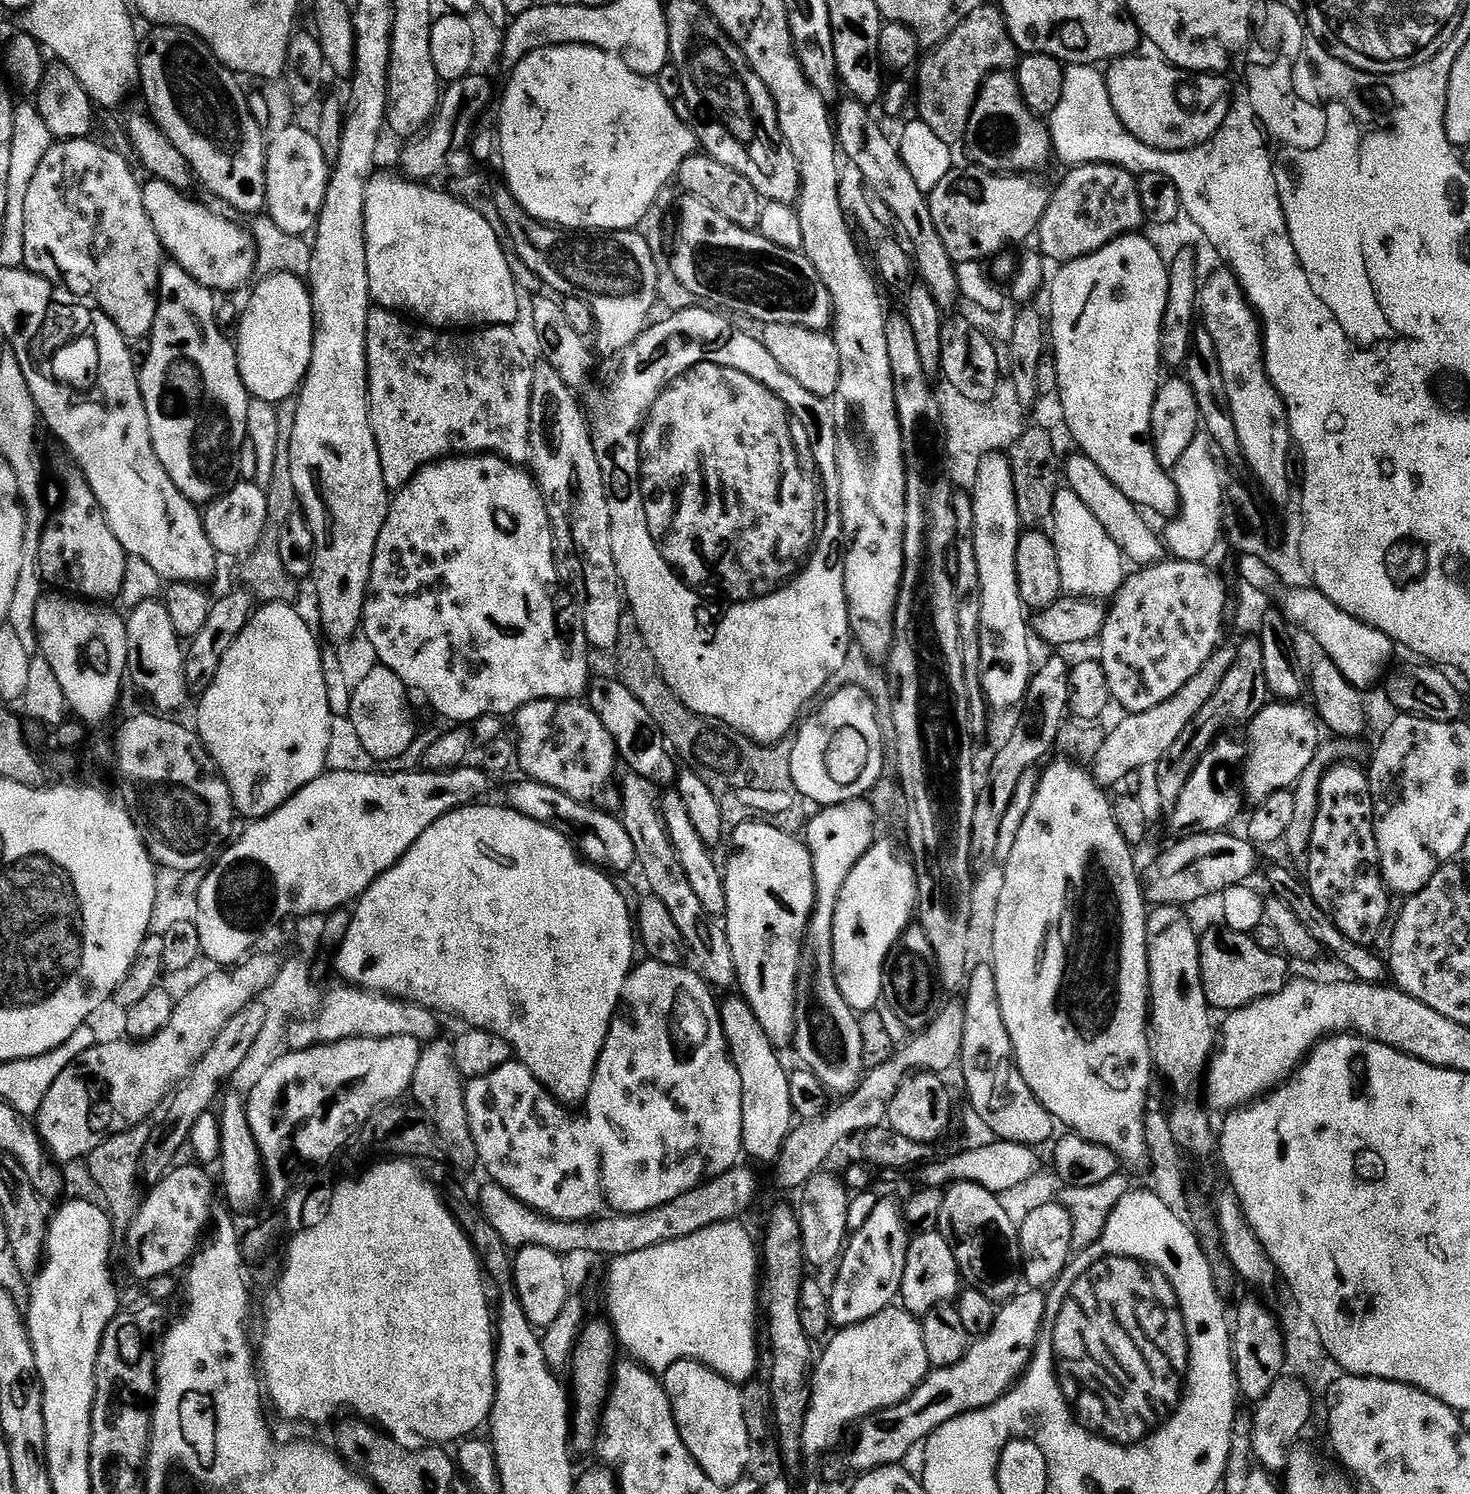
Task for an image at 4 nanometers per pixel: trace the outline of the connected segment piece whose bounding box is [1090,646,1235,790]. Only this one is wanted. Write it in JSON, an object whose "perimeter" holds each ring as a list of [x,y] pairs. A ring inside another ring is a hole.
{"perimeter":[[[1219,647],[1198,674],[1186,682],[1173,698],[1167,699],[1151,710],[1129,713],[1112,730],[1109,729],[1090,770],[1095,783],[1100,788],[1108,790],[1111,789],[1110,786],[1136,770],[1155,767],[1168,754],[1172,744],[1187,733],[1201,708],[1214,696],[1234,658],[1233,647]]]}

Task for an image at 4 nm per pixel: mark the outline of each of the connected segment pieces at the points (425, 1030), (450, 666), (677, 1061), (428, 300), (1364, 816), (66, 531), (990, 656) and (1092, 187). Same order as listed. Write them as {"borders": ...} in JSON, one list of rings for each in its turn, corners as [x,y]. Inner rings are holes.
{"borders":[[[[352,986],[349,992],[343,992],[332,997],[328,1011],[324,1013],[323,1027],[320,1031],[323,1037],[329,1039],[336,1039],[336,1036],[342,1036],[345,1040],[353,1040],[356,1036],[362,1038],[414,1038],[419,1040],[421,1045],[427,1046],[441,1035],[439,1022],[441,1023],[437,1013],[431,1012],[429,1008],[421,1007],[420,1004],[410,1004],[380,994],[371,994]]],[[[460,454],[455,458],[445,458],[437,463],[421,468],[405,488],[399,489],[391,497],[388,506],[388,517],[382,526],[382,534],[378,534],[378,542],[374,550],[372,573],[368,579],[368,597],[364,600],[362,636],[363,639],[369,640],[371,645],[374,646],[376,659],[381,665],[392,670],[397,675],[397,678],[401,679],[409,689],[414,690],[414,688],[417,688],[448,720],[465,720],[465,722],[471,722],[483,716],[507,718],[508,715],[508,717],[511,717],[535,700],[576,700],[577,698],[583,697],[589,691],[590,677],[588,678],[588,670],[590,670],[590,660],[572,660],[572,664],[568,664],[568,660],[564,660],[564,648],[560,648],[560,643],[563,642],[565,637],[561,633],[556,633],[556,608],[552,605],[552,587],[556,584],[556,576],[558,577],[558,565],[556,563],[556,553],[552,542],[552,523],[550,522],[548,511],[544,505],[544,496],[539,488],[537,488],[535,479],[523,467],[517,466],[495,454]]],[[[648,958],[645,964],[637,963],[620,995],[620,1006],[612,1024],[608,1028],[608,1037],[600,1051],[600,1057],[594,1070],[592,1085],[588,1091],[588,1132],[596,1153],[600,1155],[600,1181],[604,1187],[604,1199],[607,1207],[620,1214],[650,1211],[668,1204],[672,1199],[694,1190],[705,1181],[720,1176],[741,1163],[744,1143],[742,1142],[742,1078],[732,1065],[728,1055],[728,1043],[724,1040],[724,1031],[720,1025],[720,1010],[717,1001],[712,1001],[713,989],[704,983],[701,976],[684,966],[660,964]]],[[[376,174],[369,180],[364,195],[369,297],[379,307],[409,317],[417,316],[412,318],[437,330],[515,325],[520,316],[520,300],[516,297],[516,280],[512,277],[508,256],[496,237],[497,225],[492,225],[482,213],[475,212],[471,203],[456,199],[444,190],[435,192],[428,186],[400,174]]],[[[1350,764],[1338,768],[1329,767],[1320,780],[1320,793],[1318,794],[1318,814],[1314,818],[1314,834],[1310,838],[1310,846],[1306,853],[1308,860],[1308,880],[1306,887],[1314,903],[1320,907],[1322,914],[1328,916],[1328,921],[1333,924],[1345,937],[1354,944],[1360,944],[1363,948],[1372,948],[1375,940],[1379,938],[1380,931],[1384,928],[1384,919],[1388,916],[1388,899],[1390,894],[1386,889],[1383,877],[1380,875],[1380,851],[1377,850],[1376,836],[1372,833],[1372,804],[1368,795],[1368,773],[1363,767],[1354,768]]],[[[70,466],[63,472],[60,510],[51,518],[38,550],[38,572],[59,591],[92,602],[117,599],[121,592],[128,555],[109,530],[104,512],[83,472]]],[[[995,451],[981,457],[970,495],[972,548],[976,552],[980,579],[980,684],[991,707],[1008,708],[1023,701],[1032,677],[1032,660],[1028,646],[1030,624],[1024,621],[1026,609],[1016,578],[1016,550],[1022,525],[1015,500],[1014,474],[1007,455]]],[[[1081,164],[1073,167],[1072,172],[1048,197],[1048,205],[1040,219],[1038,229],[1039,251],[1049,261],[1060,260],[1067,262],[1077,260],[1083,256],[1089,256],[1110,241],[1117,240],[1119,236],[1136,234],[1145,227],[1142,200],[1139,198],[1139,186],[1137,177],[1125,168],[1119,168],[1113,164]]]]}

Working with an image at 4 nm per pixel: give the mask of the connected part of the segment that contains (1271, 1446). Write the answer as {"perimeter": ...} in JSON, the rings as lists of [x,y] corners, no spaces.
{"perimeter":[[[1285,1374],[1275,1380],[1273,1386],[1262,1399],[1255,1401],[1254,1414],[1250,1419],[1252,1428],[1249,1433],[1252,1455],[1255,1461],[1270,1472],[1283,1471],[1287,1467],[1287,1455],[1290,1445],[1305,1428],[1312,1416],[1312,1396],[1309,1385],[1299,1377]]]}

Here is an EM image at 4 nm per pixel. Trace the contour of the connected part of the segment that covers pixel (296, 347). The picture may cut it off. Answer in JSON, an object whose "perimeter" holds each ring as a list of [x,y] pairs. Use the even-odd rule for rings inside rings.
{"perimeter":[[[274,273],[263,277],[261,283],[252,292],[244,313],[240,316],[240,329],[234,335],[236,357],[240,367],[240,377],[248,387],[249,397],[264,401],[273,406],[284,399],[295,397],[304,383],[312,357],[312,337],[314,335],[314,313],[312,311],[312,294],[309,285],[301,277],[288,273]]]}

